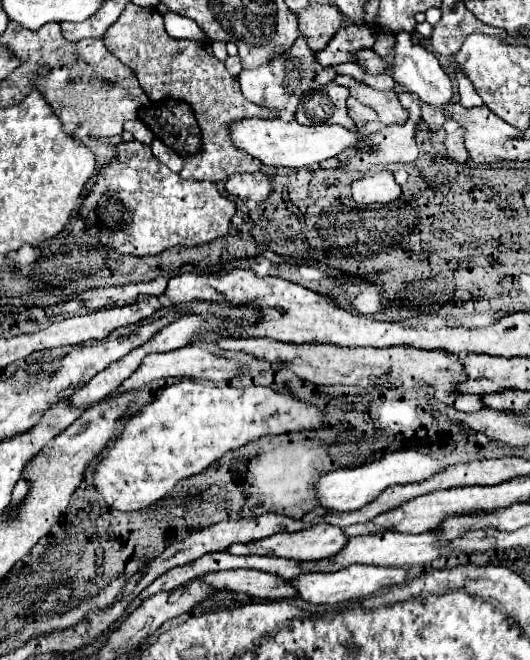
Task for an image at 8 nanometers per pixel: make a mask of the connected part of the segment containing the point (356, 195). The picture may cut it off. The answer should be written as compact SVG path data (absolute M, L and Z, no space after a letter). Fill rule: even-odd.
M375 171L375 173L363 173L357 181L351 183L353 199L359 205L373 205L381 203L387 205L401 195L401 187L395 183L395 177L391 171Z

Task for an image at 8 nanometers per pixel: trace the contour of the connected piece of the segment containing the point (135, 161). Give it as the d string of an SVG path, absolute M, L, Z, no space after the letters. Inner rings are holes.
M121 141L117 157L101 167L97 183L85 197L79 215L87 221L93 243L109 243L119 253L137 257L157 255L173 245L193 247L225 237L235 201L223 197L211 181L185 181L157 163L151 147L139 141Z

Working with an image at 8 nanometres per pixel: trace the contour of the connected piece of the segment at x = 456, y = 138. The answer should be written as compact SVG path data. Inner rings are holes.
M459 127L457 131L449 133L447 139L445 139L447 157L453 159L453 161L459 161L459 163L467 161L467 149L465 149L465 143L463 143L463 135L465 135L465 129Z

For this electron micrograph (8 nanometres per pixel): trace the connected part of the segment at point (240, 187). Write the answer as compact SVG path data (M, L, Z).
M257 171L257 173L249 173L249 175L241 173L241 175L229 177L225 183L225 189L239 199L251 199L255 203L261 203L269 197L273 185L263 171Z

